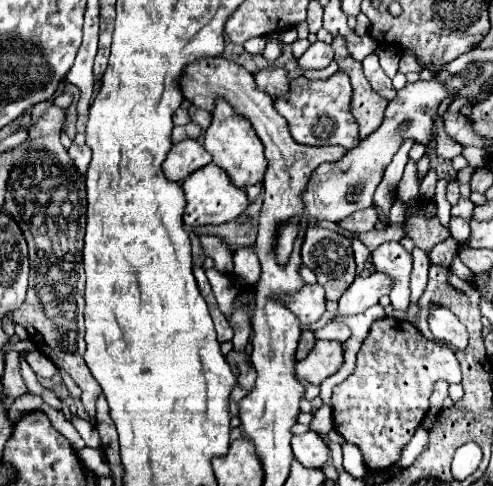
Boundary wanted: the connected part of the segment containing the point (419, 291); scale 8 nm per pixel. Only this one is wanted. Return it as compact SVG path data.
M414 248L412 256L414 256L414 270L412 270L412 282L410 282L410 290L412 290L412 296L410 300L412 302L418 302L420 296L424 294L424 288L428 284L428 256L424 256L426 252Z

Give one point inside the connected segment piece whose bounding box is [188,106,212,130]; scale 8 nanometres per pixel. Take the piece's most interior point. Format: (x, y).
(201, 117)

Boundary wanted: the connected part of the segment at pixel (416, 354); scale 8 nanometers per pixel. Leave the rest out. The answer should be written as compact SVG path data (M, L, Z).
M376 320L364 338L354 372L334 388L330 398L334 428L346 442L356 444L368 470L386 470L398 462L402 448L422 422L436 380L460 382L462 372L454 350L432 342L404 320Z

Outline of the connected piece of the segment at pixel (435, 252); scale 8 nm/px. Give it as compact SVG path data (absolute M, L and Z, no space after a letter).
M452 238L437 244L429 255L430 261L434 264L449 268L455 255L458 243Z

